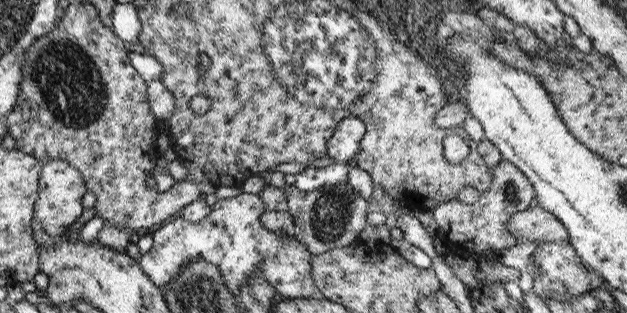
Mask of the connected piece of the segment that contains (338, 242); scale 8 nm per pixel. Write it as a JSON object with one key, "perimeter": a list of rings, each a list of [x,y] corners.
{"perimeter":[[[347,180],[342,184],[325,186],[320,191],[301,192],[294,185],[284,190],[287,198],[287,211],[293,216],[291,235],[315,256],[326,250],[333,250],[357,240],[361,229],[366,225],[365,215],[370,210],[369,204],[361,195],[355,193],[351,187],[345,187]]]}

